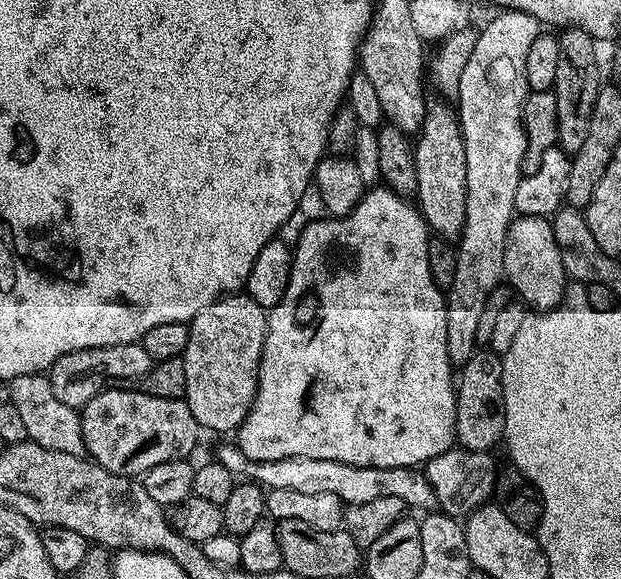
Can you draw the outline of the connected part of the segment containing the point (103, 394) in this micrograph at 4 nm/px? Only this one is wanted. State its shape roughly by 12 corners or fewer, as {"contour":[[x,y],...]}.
{"contour":[[102,389],[81,410],[86,456],[142,478],[190,458],[186,400]]}

